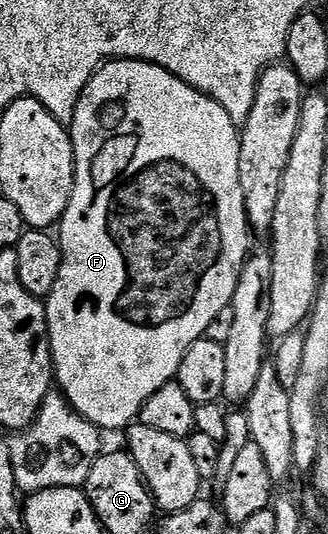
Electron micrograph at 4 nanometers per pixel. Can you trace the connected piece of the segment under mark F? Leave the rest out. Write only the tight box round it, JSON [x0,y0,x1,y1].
[46,60,250,432]

